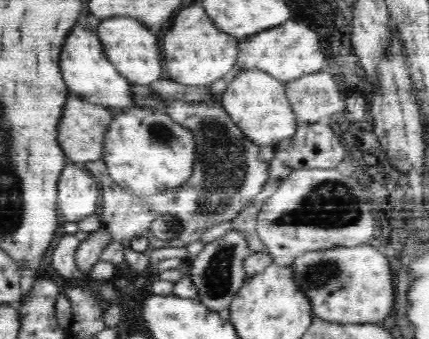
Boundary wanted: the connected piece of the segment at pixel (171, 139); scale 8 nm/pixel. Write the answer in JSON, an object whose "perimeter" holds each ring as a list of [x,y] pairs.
{"perimeter":[[[137,106],[120,116],[114,116],[105,143],[103,162],[111,178],[138,199],[175,192],[193,178],[198,158],[196,133],[190,127],[174,121],[164,107]]]}

